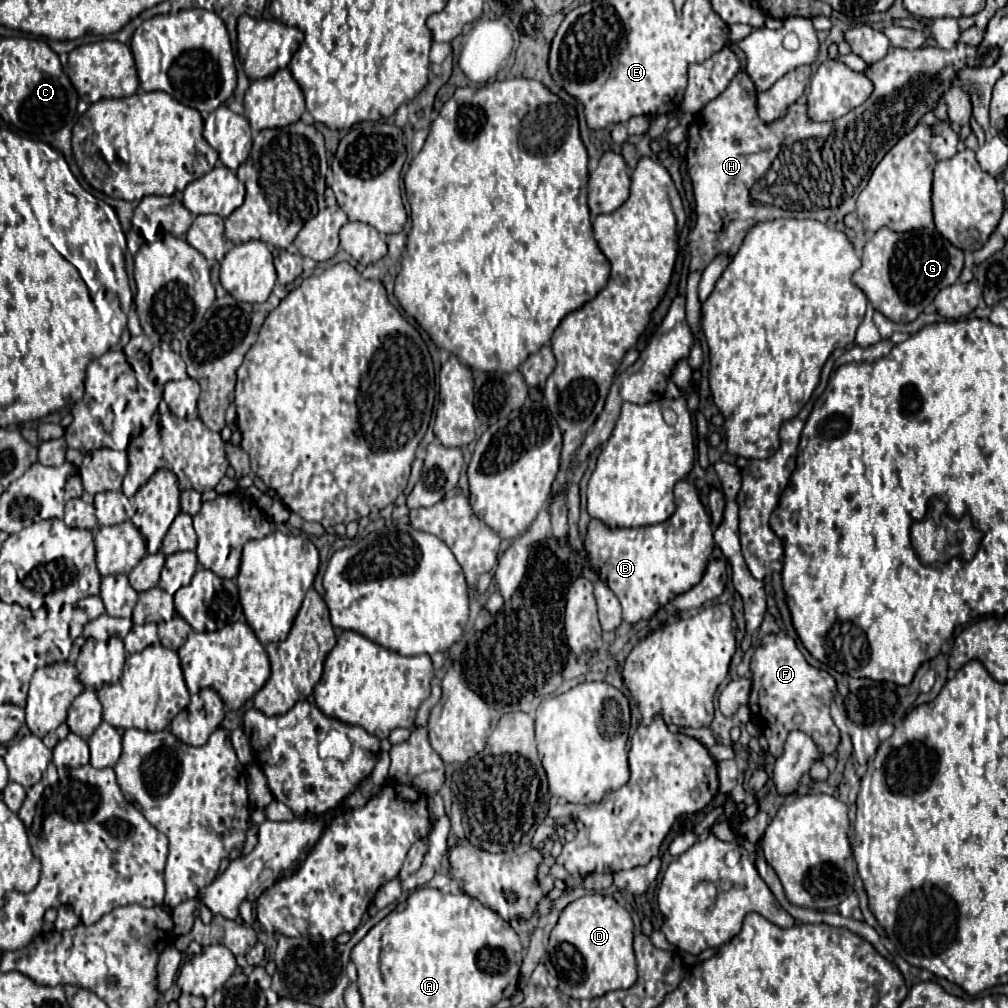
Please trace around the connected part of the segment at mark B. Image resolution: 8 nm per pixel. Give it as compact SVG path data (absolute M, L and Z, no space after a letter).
M686 479L678 481L674 487L674 499L676 499L676 511L664 523L658 523L658 525L648 525L648 527L640 527L640 529L610 529L596 519L590 521L588 535L584 539L584 547L590 555L592 565L598 569L600 579L618 597L620 605L622 605L622 617L628 623L648 621L660 607L670 603L676 595L692 589L702 579L702 575L704 575L702 567L708 565L710 553L714 549L712 519L706 513L704 505L700 503L696 487L692 483L688 483Z

